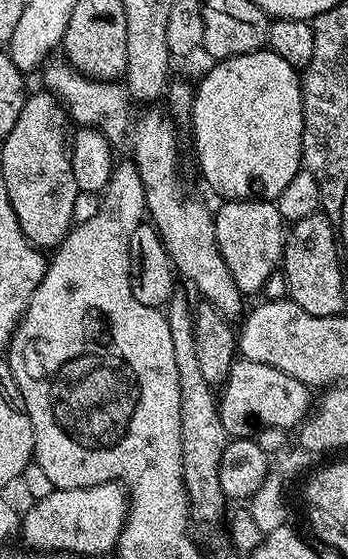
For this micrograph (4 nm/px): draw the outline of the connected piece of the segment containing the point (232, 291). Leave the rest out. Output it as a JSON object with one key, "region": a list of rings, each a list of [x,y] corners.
{"region":[[[48,61],[42,67],[42,85],[59,97],[72,123],[102,130],[113,144],[119,144],[127,138],[131,145],[129,158],[135,163],[141,184],[145,188],[149,221],[161,236],[176,275],[183,277],[184,274],[195,285],[198,297],[213,304],[228,320],[235,320],[235,317],[238,319],[245,310],[245,295],[241,288],[237,288],[237,280],[233,280],[229,264],[225,264],[225,256],[221,256],[219,251],[212,207],[209,208],[201,199],[194,198],[179,175],[176,123],[164,111],[163,115],[159,110],[149,110],[153,108],[143,108],[140,109],[143,110],[140,114],[134,114],[126,85],[115,80],[103,82],[100,78],[89,78],[76,70],[70,62],[55,61]]]}

